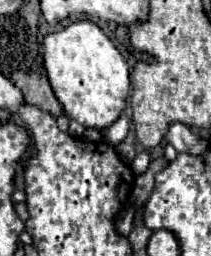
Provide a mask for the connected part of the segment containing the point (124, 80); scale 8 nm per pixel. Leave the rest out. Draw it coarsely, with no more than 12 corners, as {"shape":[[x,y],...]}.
{"shape":[[92,20],[44,38],[44,68],[70,120],[108,128],[128,62]]}

